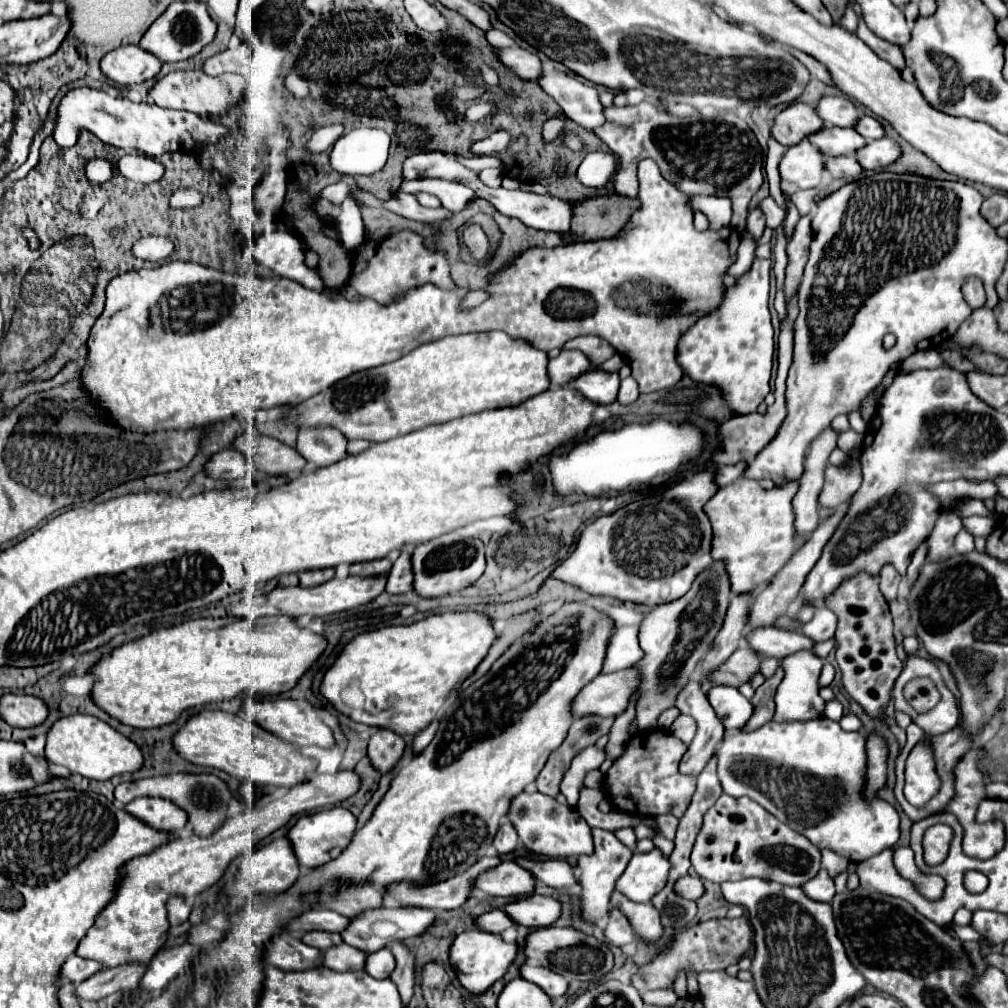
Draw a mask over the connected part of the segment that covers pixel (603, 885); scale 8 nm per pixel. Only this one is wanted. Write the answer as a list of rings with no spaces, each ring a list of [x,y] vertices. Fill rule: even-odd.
[[[593,828],[593,838],[595,838],[595,852],[591,856],[579,856],[577,866],[575,866],[575,876],[579,876],[579,886],[581,886],[581,906],[583,906],[583,918],[587,922],[597,922],[605,912],[609,912],[609,898],[615,888],[617,878],[625,872],[633,852],[621,844],[613,832]]]

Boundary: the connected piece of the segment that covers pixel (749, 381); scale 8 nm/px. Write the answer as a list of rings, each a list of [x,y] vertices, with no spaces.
[[[755,258],[751,272],[741,276],[733,288],[727,288],[727,296],[723,298],[723,304],[707,314],[699,324],[695,324],[687,334],[683,334],[683,340],[679,342],[679,364],[683,364],[683,370],[693,380],[701,382],[713,382],[725,392],[727,404],[737,414],[755,412],[757,406],[765,400],[769,394],[769,374],[771,374],[771,362],[775,352],[774,329],[771,326],[771,314],[767,308],[769,300],[769,272],[771,272],[771,258]]]

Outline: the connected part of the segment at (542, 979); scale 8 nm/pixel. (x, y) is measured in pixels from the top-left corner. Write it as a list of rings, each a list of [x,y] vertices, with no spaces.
[[[525,964],[521,968],[521,976],[525,980],[533,982],[533,984],[539,984],[553,998],[561,998],[567,992],[567,988],[569,988],[569,982],[561,974],[557,974],[557,972],[549,970],[549,968],[543,968],[543,966],[535,968],[535,966]]]

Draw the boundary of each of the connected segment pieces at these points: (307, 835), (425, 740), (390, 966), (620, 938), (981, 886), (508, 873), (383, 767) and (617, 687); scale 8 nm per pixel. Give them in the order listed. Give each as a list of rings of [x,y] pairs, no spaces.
[[[337,806],[331,810],[321,810],[315,814],[301,816],[297,824],[289,830],[289,838],[293,842],[299,864],[307,868],[317,868],[327,864],[329,860],[335,860],[349,846],[355,830],[357,830],[357,816],[353,816],[347,808]]]
[[[432,722],[427,726],[427,728],[425,728],[425,730],[419,732],[419,734],[414,737],[412,744],[414,755],[421,753],[430,744],[438,730],[438,727],[438,723],[435,724],[435,722]]]
[[[381,948],[379,952],[373,952],[367,956],[367,968],[371,976],[377,978],[387,978],[395,970],[395,956],[391,954],[389,948]]]
[[[611,910],[611,918],[605,928],[605,938],[607,938],[607,942],[611,942],[615,946],[623,946],[623,944],[637,940],[633,926],[629,924],[629,920],[625,918],[625,914],[621,910]]]
[[[967,872],[965,888],[969,892],[983,892],[987,888],[987,878],[981,872]]]
[[[501,862],[499,868],[487,872],[487,876],[479,876],[479,890],[489,892],[493,896],[527,896],[533,894],[537,880],[533,874],[519,866],[517,862]]]
[[[377,730],[377,734],[373,734],[369,740],[367,756],[377,772],[387,774],[397,766],[403,752],[405,752],[405,740],[401,736],[395,736],[395,732]]]
[[[627,670],[615,674],[599,674],[595,680],[587,684],[571,702],[573,718],[583,716],[619,716],[627,710],[627,698],[631,696],[631,684],[627,684],[631,676]]]

